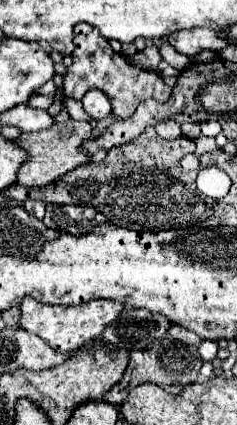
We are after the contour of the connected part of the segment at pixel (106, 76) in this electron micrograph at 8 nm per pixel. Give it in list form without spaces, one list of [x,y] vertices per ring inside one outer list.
[[[78,24],[74,28],[74,52],[72,52],[72,66],[64,74],[64,92],[66,96],[81,100],[92,88],[102,90],[112,104],[112,114],[120,120],[126,120],[134,114],[136,106],[144,98],[154,98],[158,102],[166,102],[170,98],[172,88],[164,84],[162,76],[154,70],[142,70],[130,64],[122,54],[114,52],[110,42],[102,38],[98,28],[90,24]]]

